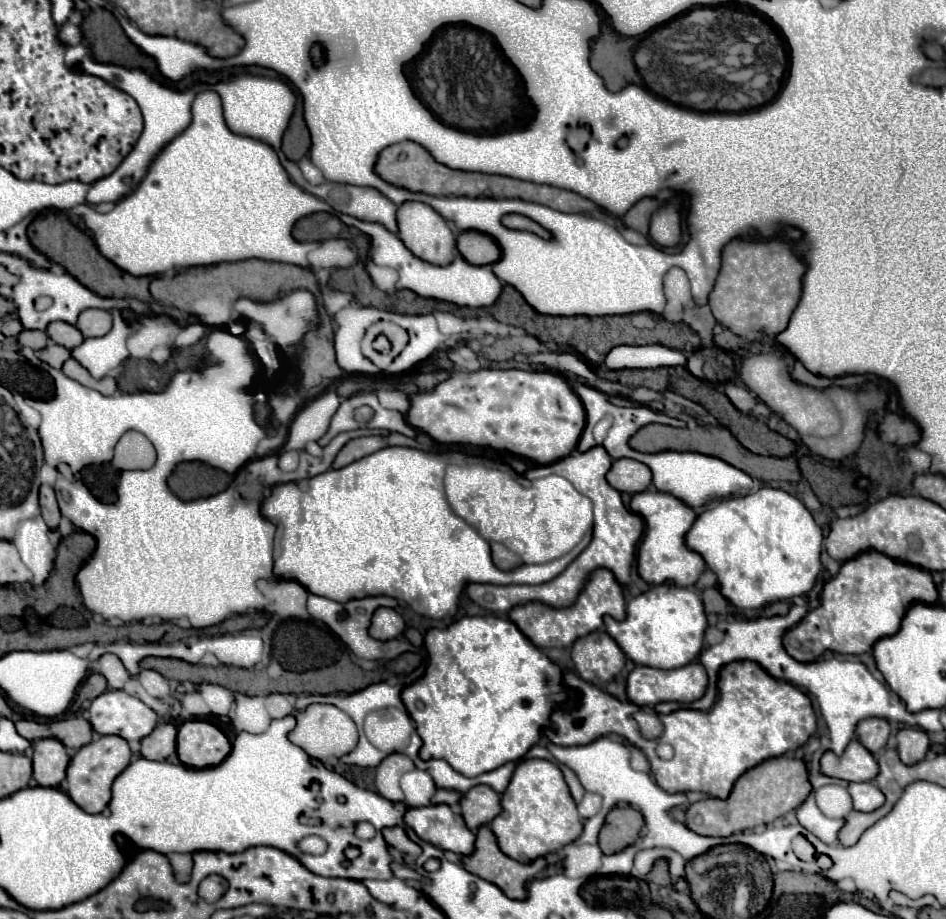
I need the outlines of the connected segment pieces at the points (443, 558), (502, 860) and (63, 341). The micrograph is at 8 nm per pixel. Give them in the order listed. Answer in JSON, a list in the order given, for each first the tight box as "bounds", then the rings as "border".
[{"bounds":[261,447,591,619],"border":[[[383,447],[363,459],[357,459],[341,469],[329,469],[321,475],[315,475],[311,477],[309,481],[303,479],[303,481],[289,481],[289,483],[279,483],[279,485],[273,485],[271,487],[271,495],[261,503],[261,515],[271,521],[277,528],[274,539],[274,551],[273,551],[273,575],[275,579],[283,579],[283,581],[297,581],[301,583],[309,593],[313,595],[321,595],[321,597],[327,597],[327,599],[333,599],[340,603],[346,603],[351,599],[363,599],[363,597],[377,597],[377,595],[387,595],[387,597],[393,597],[393,599],[399,599],[399,601],[405,601],[415,613],[421,613],[421,615],[427,615],[431,619],[443,619],[443,617],[454,616],[459,611],[459,595],[465,591],[467,583],[493,583],[493,585],[511,585],[511,583],[527,583],[527,585],[539,585],[539,583],[547,583],[551,581],[553,577],[557,577],[591,541],[591,529],[585,533],[585,537],[581,539],[581,543],[569,551],[567,555],[555,559],[555,561],[549,561],[549,563],[539,563],[539,565],[519,565],[511,571],[501,571],[493,559],[491,559],[491,547],[489,543],[471,527],[467,525],[463,519],[459,519],[447,499],[445,499],[445,491],[443,491],[443,467],[447,463],[461,463],[463,461],[463,453],[455,451],[455,453],[427,453],[427,451],[419,451],[419,449],[413,449],[413,447]]]},{"bounds":[463,825,547,899],"border":[[[483,825],[479,831],[477,831],[477,839],[475,839],[475,851],[471,855],[465,855],[463,857],[463,867],[479,877],[485,877],[487,881],[499,885],[511,899],[525,899],[525,885],[527,885],[527,879],[535,877],[543,867],[547,865],[547,861],[541,857],[541,859],[535,859],[531,863],[519,863],[511,857],[507,857],[499,847],[497,847],[497,841],[495,841],[495,835],[491,833],[491,829],[487,825]]]},{"bounds":[47,321,85,349],"border":[[[63,321],[49,323],[47,335],[49,335],[57,345],[63,345],[63,347],[67,347],[67,349],[75,349],[75,347],[79,347],[79,345],[85,341],[83,333],[81,333],[77,327],[73,327],[73,325],[69,325],[69,323],[63,323]]]}]

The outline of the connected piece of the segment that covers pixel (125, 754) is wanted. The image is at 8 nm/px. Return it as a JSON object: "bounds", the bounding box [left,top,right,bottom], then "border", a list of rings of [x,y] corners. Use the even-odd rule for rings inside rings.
{"bounds":[67,735,131,813],"border":[[[103,735],[95,741],[91,741],[89,745],[81,747],[69,767],[67,767],[67,781],[69,781],[69,797],[87,813],[101,813],[105,811],[105,807],[111,801],[111,785],[115,781],[117,775],[123,773],[123,769],[129,765],[131,761],[131,749],[129,743],[119,737],[119,735]]]}

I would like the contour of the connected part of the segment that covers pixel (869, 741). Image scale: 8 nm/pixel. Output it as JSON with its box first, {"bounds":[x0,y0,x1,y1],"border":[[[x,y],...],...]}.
{"bounds":[857,717,889,753],"border":[[[869,717],[869,719],[863,719],[857,723],[857,735],[859,735],[859,741],[871,751],[871,753],[877,753],[885,747],[887,743],[887,737],[889,737],[889,723],[887,719],[881,719],[881,717]]]}

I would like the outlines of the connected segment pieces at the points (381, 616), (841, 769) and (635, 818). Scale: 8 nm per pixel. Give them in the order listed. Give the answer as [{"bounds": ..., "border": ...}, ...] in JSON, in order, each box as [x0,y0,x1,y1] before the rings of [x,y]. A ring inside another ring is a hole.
[{"bounds":[369,609,405,641],"border":[[[377,609],[373,619],[371,619],[371,627],[369,627],[369,635],[373,639],[379,639],[379,641],[389,641],[389,639],[395,639],[403,633],[405,629],[405,621],[403,617],[393,611],[393,609]]]},{"bounds":[821,739,879,781],"border":[[[853,739],[845,753],[831,761],[829,765],[829,751],[821,757],[821,771],[831,777],[839,777],[845,781],[871,781],[879,773],[877,761],[873,755],[857,741]]]},{"bounds":[599,807,643,855],"border":[[[615,807],[607,813],[599,833],[599,847],[605,855],[617,853],[635,843],[643,827],[643,815],[633,807]]]}]

